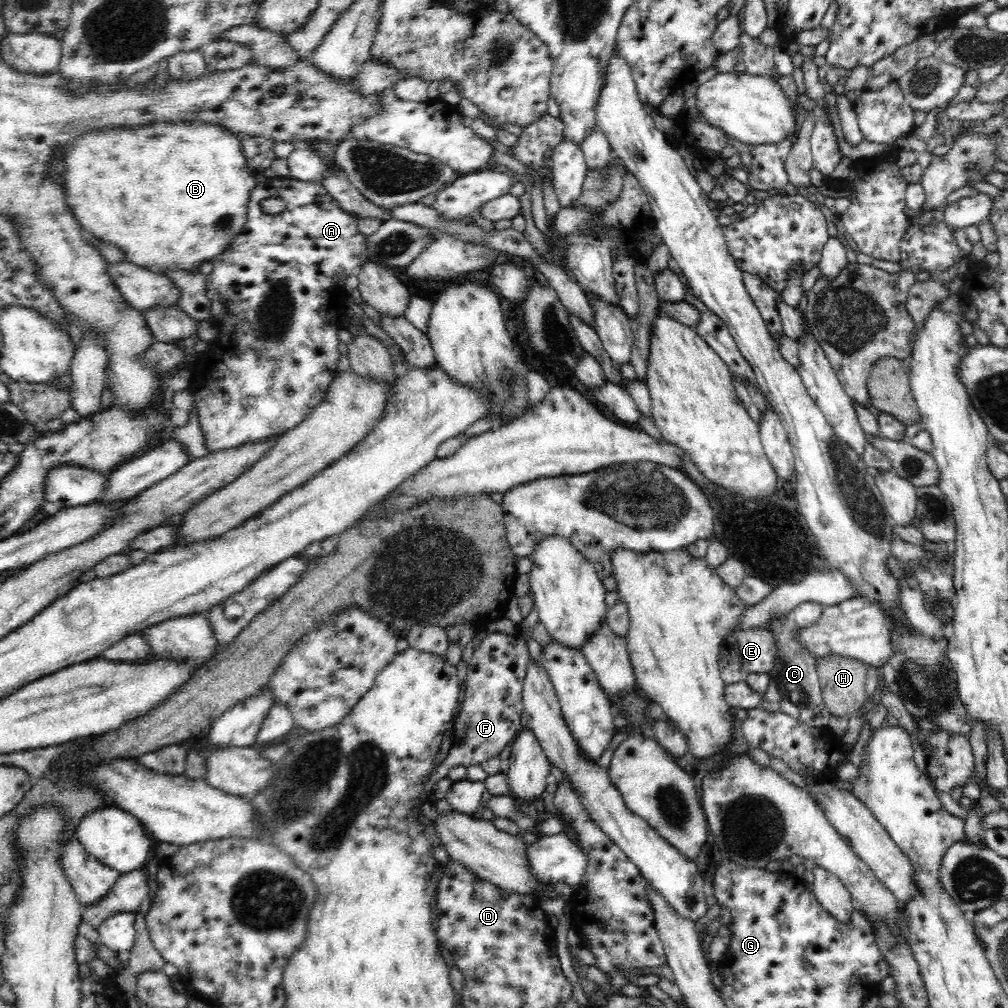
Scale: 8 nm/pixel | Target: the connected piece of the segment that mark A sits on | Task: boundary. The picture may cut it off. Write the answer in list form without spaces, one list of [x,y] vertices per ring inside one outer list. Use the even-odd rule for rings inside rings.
[[[276,176],[262,179],[252,189],[247,202],[244,226],[217,257],[213,256],[211,260],[212,271],[206,275],[205,295],[210,305],[208,321],[217,330],[217,336],[209,342],[205,351],[201,353],[199,360],[192,365],[192,383],[189,390],[192,393],[195,415],[198,417],[198,427],[202,427],[204,440],[211,451],[210,454],[218,450],[228,450],[228,448],[234,448],[234,446],[244,446],[245,442],[251,440],[268,438],[270,435],[282,435],[287,430],[300,424],[311,413],[311,410],[314,410],[314,407],[323,401],[332,380],[340,373],[338,361],[341,354],[338,346],[340,346],[341,341],[338,339],[338,332],[342,328],[342,322],[347,318],[343,312],[342,302],[336,300],[336,298],[344,297],[344,282],[350,274],[353,274],[359,268],[367,248],[368,237],[358,229],[359,219],[356,213],[342,210],[334,197],[316,181],[306,182],[292,177]],[[272,195],[280,195],[286,200],[286,208],[278,216],[268,216],[259,207],[261,200]]]

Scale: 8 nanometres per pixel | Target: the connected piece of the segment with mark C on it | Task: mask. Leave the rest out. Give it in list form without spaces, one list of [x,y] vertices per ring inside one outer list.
[[[786,613],[772,617],[769,624],[768,631],[775,646],[775,659],[773,667],[767,672],[769,681],[757,707],[764,712],[788,713],[808,726],[827,727],[830,712],[821,697],[815,669],[816,655],[800,641],[800,625]]]

